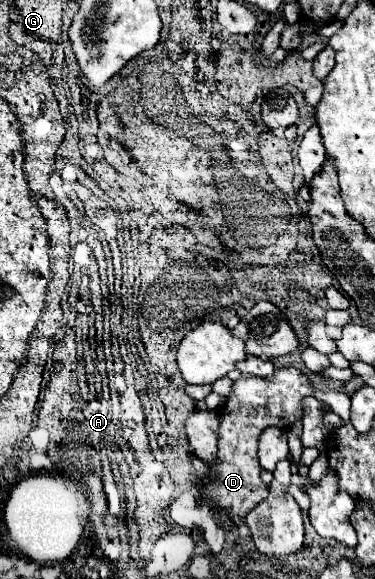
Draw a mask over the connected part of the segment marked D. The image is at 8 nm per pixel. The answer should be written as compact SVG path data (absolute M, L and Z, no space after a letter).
M295 366L277 368L273 376L257 378L253 374L243 374L235 384L233 392L227 396L221 410L221 432L219 432L219 450L217 464L211 468L211 486L203 488L203 496L219 510L229 516L245 518L267 496L267 486L259 476L259 456L257 456L257 438L269 428L289 428L295 420L301 418L301 398L313 394L313 382Z

